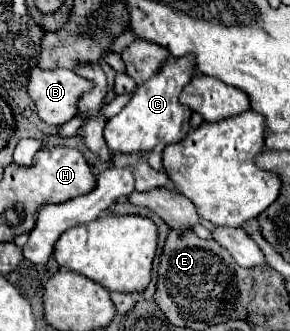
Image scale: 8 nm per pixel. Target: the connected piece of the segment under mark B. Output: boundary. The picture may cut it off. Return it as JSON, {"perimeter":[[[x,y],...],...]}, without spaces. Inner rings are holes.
{"perimeter":[[[31,69],[29,95],[47,125],[63,125],[77,115],[79,99],[91,91],[91,81],[69,69]]]}

